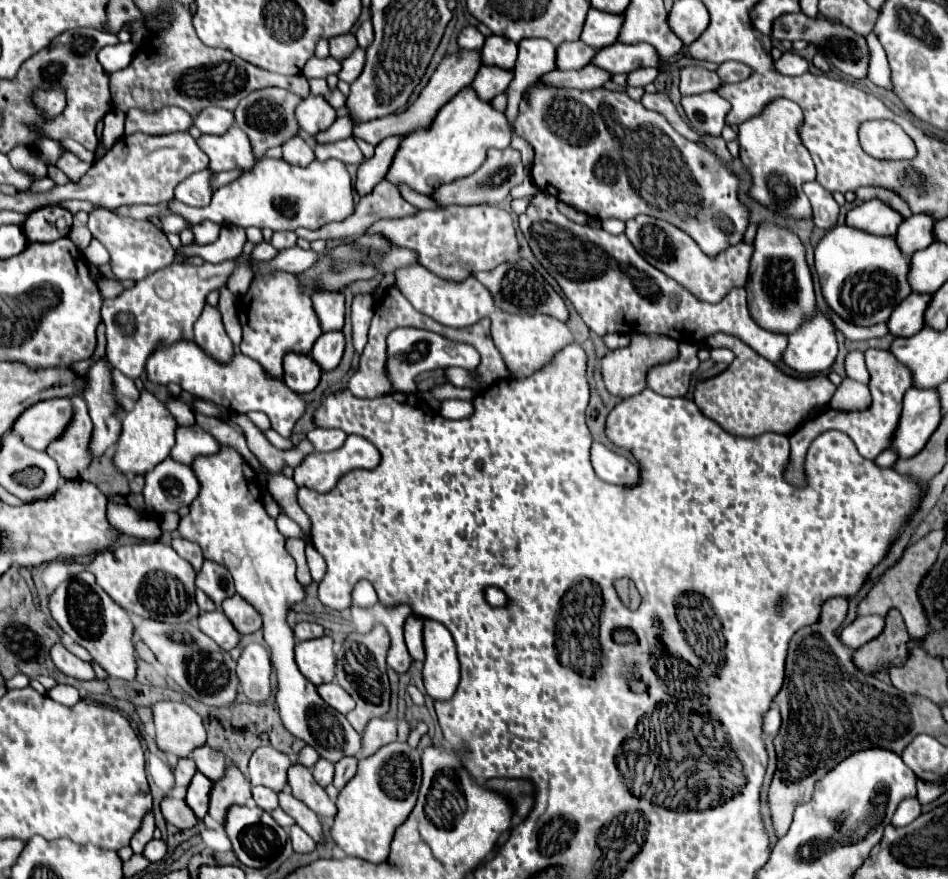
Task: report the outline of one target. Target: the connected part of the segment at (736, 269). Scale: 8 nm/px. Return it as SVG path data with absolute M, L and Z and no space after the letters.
M638 215L632 221L626 221L626 237L634 245L634 249L656 269L684 285L692 295L696 295L702 301L708 303L718 303L730 289L734 287L744 287L750 271L750 257L754 253L752 243L740 241L738 245L728 247L716 257L704 255L700 247L694 243L690 235L680 231L678 227L656 219L648 215Z

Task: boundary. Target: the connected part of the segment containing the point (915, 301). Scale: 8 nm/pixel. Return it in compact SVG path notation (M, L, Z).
M916 293L904 299L888 319L890 333L896 337L910 337L918 333L924 327L924 311L928 309L930 301L932 295L916 295Z

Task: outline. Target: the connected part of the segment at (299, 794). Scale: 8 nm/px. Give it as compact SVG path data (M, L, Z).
M292 765L288 771L288 785L296 799L308 805L320 817L334 817L336 805L330 801L328 793L314 781L310 769L302 765Z

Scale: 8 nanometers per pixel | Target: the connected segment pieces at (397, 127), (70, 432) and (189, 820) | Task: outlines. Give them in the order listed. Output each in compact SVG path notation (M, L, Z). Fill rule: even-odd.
M460 49L460 51L452 53L452 55L446 55L442 59L442 63L438 65L438 69L434 71L432 79L428 81L428 85L424 87L424 91L420 93L420 97L404 113L400 113L400 115L388 115L388 117L382 117L382 119L372 119L368 123L356 123L352 135L358 137L358 139L364 139L370 145L378 145L386 137L408 135L412 131L418 131L418 129L426 127L428 123L432 123L432 119L436 117L438 109L444 103L448 103L458 91L462 91L464 87L468 87L474 81L474 77L476 77L476 73L478 73L480 67L482 67L482 63L480 63L480 51L464 51L464 49Z
M80 395L72 397L74 419L64 431L64 435L54 441L46 453L58 463L58 471L66 477L66 471L86 471L92 463L90 439L92 439L92 421L86 409L86 403Z
M164 799L162 801L162 815L168 823L180 827L180 829L192 829L198 825L198 819L194 815L194 811L184 803L184 801L178 801L178 799Z

